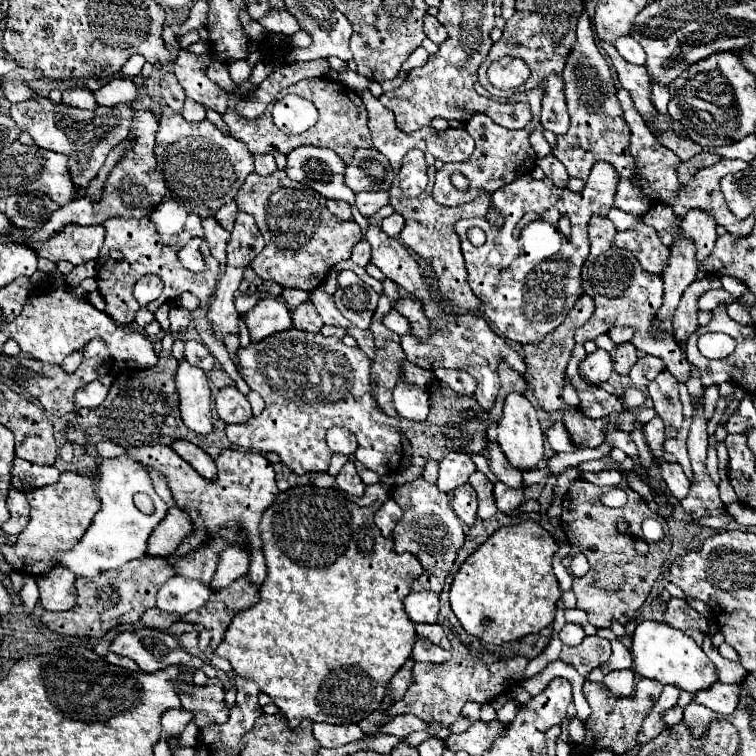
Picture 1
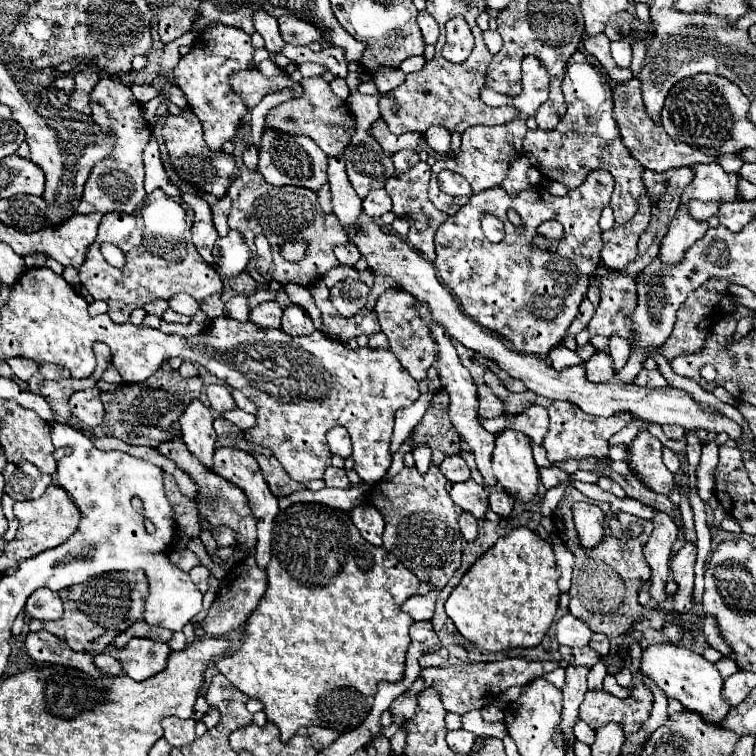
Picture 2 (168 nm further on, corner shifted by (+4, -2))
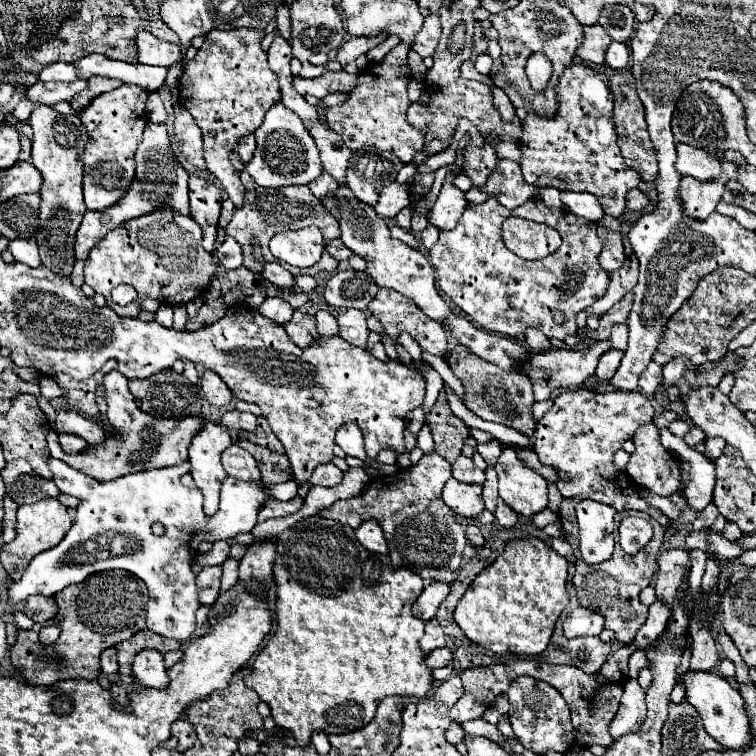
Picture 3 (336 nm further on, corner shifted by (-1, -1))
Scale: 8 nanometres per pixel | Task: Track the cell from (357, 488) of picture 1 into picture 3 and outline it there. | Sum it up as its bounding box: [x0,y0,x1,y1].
[310,463,344,487]

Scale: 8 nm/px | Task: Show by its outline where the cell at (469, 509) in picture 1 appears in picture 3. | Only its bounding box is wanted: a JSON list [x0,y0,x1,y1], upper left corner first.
[466,523,484,547]

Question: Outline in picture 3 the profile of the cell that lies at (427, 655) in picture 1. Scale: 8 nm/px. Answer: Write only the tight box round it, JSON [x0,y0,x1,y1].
[426,647,452,669]

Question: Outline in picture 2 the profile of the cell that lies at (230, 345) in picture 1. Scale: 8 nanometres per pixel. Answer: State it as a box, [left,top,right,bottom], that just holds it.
[200,295,225,321]

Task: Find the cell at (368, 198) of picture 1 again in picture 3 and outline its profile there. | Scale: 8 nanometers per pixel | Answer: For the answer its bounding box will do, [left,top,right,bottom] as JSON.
[374,183,412,219]

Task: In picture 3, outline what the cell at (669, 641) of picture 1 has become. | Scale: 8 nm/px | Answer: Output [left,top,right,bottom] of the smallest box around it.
[680,669,752,749]

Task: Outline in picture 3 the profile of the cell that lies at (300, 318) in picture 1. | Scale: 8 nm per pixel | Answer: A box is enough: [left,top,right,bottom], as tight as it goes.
[284,309,320,347]

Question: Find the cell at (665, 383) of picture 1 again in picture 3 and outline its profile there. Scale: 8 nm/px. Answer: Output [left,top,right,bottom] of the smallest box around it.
[638,361,664,395]

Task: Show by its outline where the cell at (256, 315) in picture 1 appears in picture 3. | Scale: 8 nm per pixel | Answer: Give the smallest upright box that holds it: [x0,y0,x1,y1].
[258,297,294,325]

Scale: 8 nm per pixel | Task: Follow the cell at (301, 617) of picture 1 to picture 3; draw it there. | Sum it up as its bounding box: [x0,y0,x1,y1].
[244,515,432,745]

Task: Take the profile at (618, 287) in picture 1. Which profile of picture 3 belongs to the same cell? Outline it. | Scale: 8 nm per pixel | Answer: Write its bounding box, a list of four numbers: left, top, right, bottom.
[584,291,634,339]

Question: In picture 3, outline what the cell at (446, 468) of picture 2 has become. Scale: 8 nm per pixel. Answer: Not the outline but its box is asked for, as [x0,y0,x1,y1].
[452,455,484,485]

